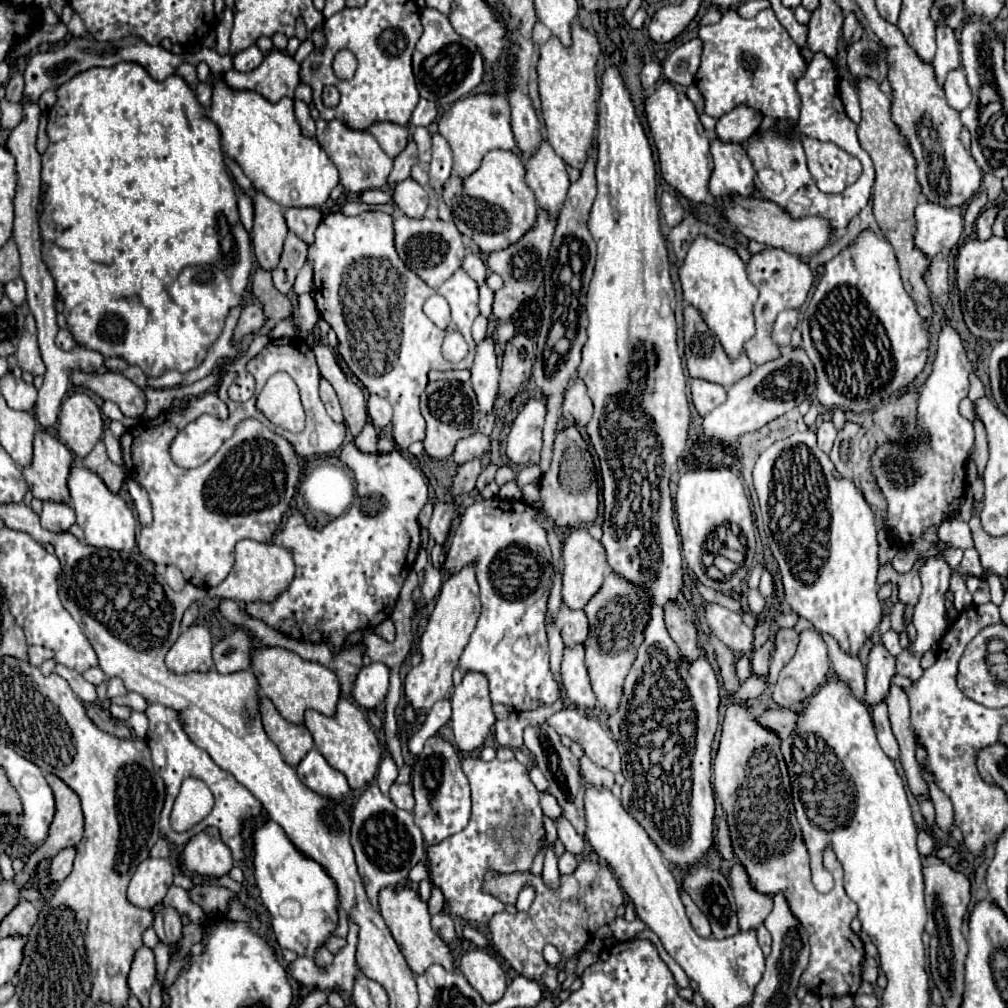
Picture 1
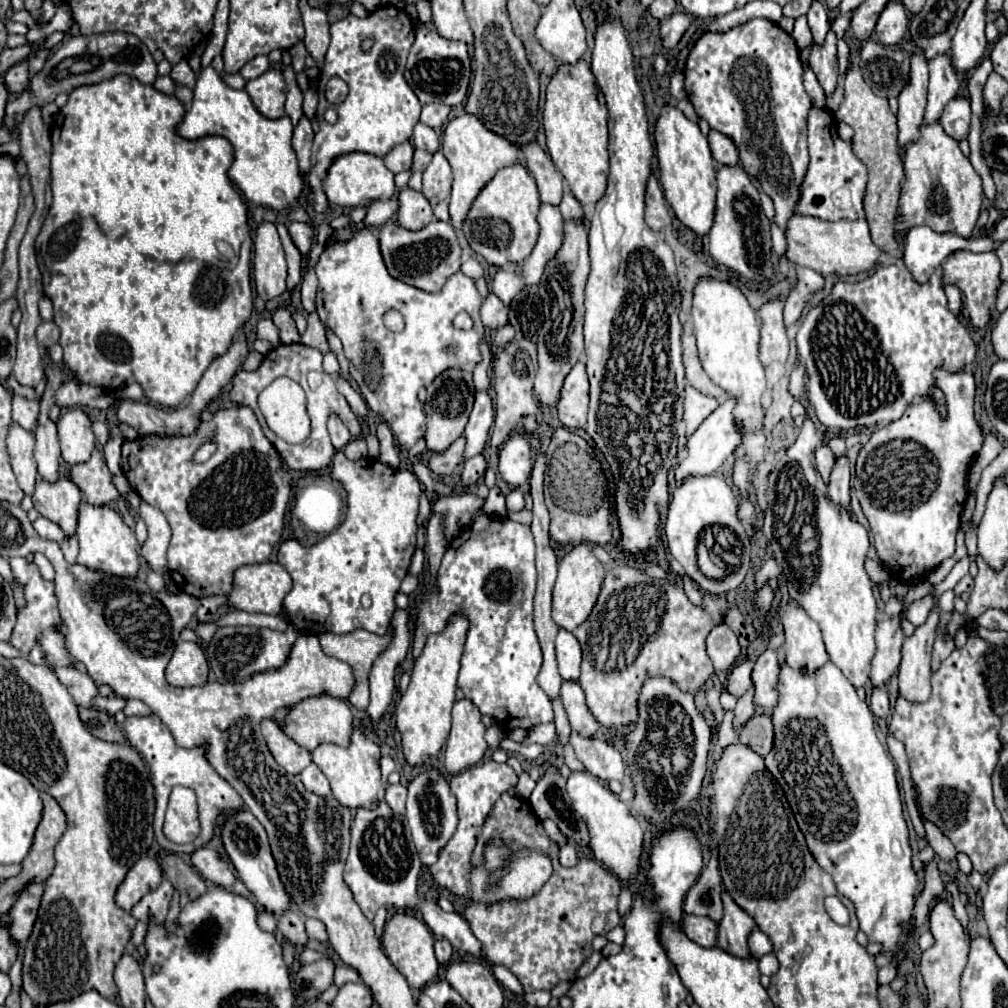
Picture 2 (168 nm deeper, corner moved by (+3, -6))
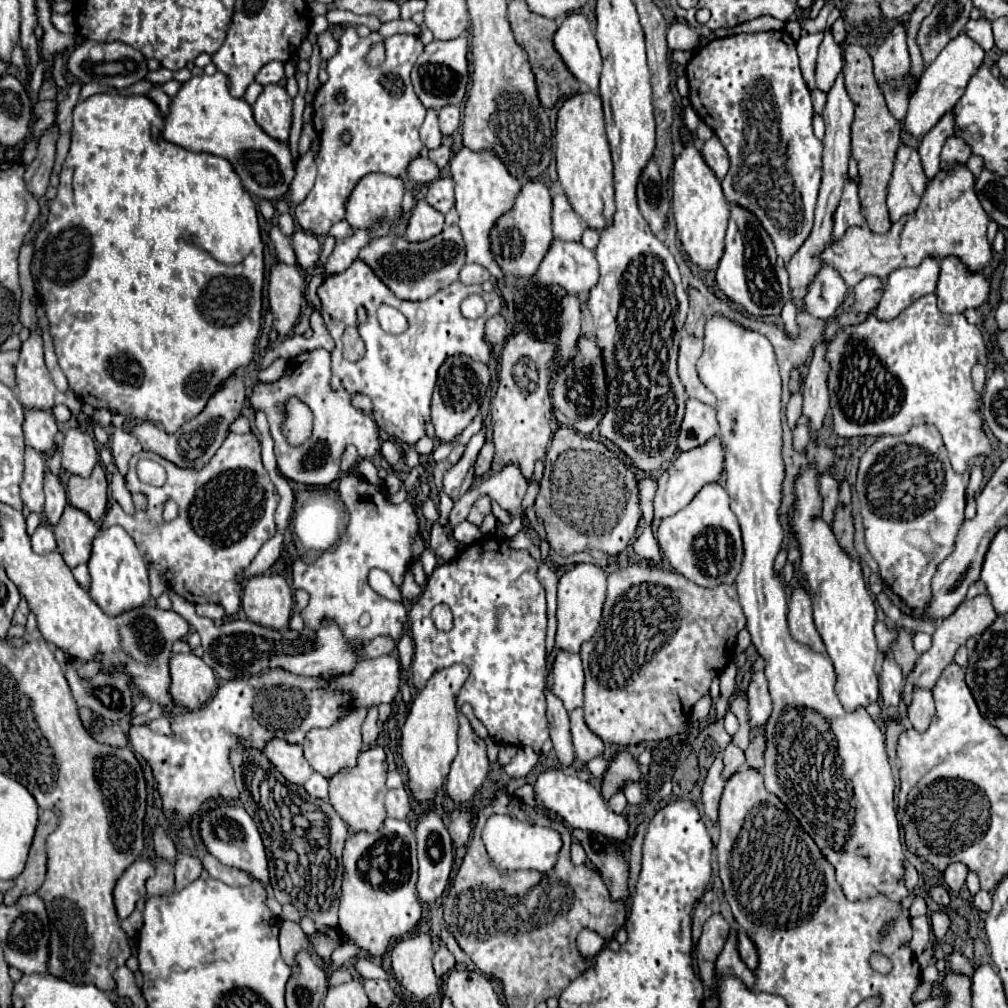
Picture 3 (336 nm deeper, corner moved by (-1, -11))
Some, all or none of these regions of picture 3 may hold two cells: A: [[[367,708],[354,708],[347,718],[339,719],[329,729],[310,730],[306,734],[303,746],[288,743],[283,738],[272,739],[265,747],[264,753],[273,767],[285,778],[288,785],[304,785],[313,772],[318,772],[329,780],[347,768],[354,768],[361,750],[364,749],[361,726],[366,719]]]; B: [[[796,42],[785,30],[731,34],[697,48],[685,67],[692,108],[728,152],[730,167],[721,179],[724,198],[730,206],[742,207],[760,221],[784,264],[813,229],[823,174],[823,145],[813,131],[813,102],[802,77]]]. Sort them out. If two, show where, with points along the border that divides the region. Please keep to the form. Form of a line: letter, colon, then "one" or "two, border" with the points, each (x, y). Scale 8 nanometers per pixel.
A: two, border (303, 746), (302, 754), (315, 771)
B: one

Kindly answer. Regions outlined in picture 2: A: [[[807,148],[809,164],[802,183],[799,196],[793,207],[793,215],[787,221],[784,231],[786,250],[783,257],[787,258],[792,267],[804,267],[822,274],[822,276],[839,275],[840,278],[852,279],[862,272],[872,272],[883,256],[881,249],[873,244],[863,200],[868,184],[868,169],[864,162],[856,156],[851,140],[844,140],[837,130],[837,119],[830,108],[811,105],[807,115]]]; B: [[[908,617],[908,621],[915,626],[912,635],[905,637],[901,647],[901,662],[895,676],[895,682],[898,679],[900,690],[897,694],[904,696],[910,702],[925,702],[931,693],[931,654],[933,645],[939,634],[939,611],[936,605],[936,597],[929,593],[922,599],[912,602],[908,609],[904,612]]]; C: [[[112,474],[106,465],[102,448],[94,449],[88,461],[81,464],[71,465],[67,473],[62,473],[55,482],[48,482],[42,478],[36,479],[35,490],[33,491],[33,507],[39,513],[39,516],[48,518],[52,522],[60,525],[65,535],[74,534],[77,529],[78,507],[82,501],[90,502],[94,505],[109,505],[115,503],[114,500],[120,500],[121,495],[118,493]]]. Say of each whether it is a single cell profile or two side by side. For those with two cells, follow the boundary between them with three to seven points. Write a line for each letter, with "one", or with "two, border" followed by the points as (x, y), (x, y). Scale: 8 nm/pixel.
A: two, border (793, 213), (814, 215), (830, 221), (863, 218)
B: two, border (935, 604), (928, 610), (923, 622), (915, 626)
C: two, border (68, 473), (81, 492), (83, 500)

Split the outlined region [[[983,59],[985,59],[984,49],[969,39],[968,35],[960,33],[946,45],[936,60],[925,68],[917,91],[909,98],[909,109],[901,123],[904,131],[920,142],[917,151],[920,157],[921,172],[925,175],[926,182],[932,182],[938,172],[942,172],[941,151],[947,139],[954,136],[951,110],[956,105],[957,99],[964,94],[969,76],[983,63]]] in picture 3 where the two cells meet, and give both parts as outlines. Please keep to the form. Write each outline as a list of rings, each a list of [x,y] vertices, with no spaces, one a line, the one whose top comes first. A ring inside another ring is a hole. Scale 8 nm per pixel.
[[[960,33],[952,39],[946,48],[939,53],[936,60],[928,68],[925,68],[917,91],[910,96],[909,109],[905,119],[901,122],[904,131],[914,139],[923,139],[939,123],[940,119],[944,118],[944,115],[951,112],[957,99],[960,99],[961,95],[964,94],[969,76],[983,63],[983,59],[985,59],[984,49],[969,39],[965,33]]]
[[[952,112],[944,115],[939,123],[928,132],[921,140],[918,147],[918,153],[921,163],[921,172],[925,175],[926,182],[932,182],[938,172],[942,172],[940,167],[941,151],[947,139],[953,134],[953,116]]]

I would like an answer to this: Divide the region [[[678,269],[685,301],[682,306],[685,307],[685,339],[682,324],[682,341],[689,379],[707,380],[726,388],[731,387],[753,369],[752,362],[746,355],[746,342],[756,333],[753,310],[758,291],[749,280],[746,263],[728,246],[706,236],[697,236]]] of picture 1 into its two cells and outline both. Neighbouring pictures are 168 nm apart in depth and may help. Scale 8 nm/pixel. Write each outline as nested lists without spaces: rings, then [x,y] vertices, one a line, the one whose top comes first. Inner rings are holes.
[[[697,236],[678,269],[685,304],[699,311],[728,358],[738,360],[746,353],[746,342],[756,333],[753,310],[758,291],[749,280],[746,263],[728,246],[706,236]]]
[[[683,304],[682,308],[683,307],[685,307],[685,339],[683,339],[683,324],[682,324],[682,341],[684,343],[684,348],[685,348],[685,351],[684,351],[685,359],[684,360],[687,361],[686,368],[687,368],[687,371],[689,372],[689,379],[707,380],[709,382],[719,384],[720,386],[724,386],[724,387],[728,388],[728,387],[731,387],[732,384],[739,382],[739,380],[741,380],[741,378],[749,375],[749,373],[752,372],[753,365],[752,365],[752,362],[749,361],[749,357],[746,355],[746,353],[743,353],[742,356],[740,356],[740,358],[738,358],[738,360],[732,361],[731,359],[729,359],[727,356],[727,353],[725,353],[725,351],[723,350],[722,345],[720,344],[717,336],[715,336],[715,333],[708,328],[707,324],[705,324],[705,321],[703,321],[703,318],[701,317],[701,314],[699,313],[699,311],[697,311],[695,308],[693,308],[693,306],[688,305],[688,304]]]

